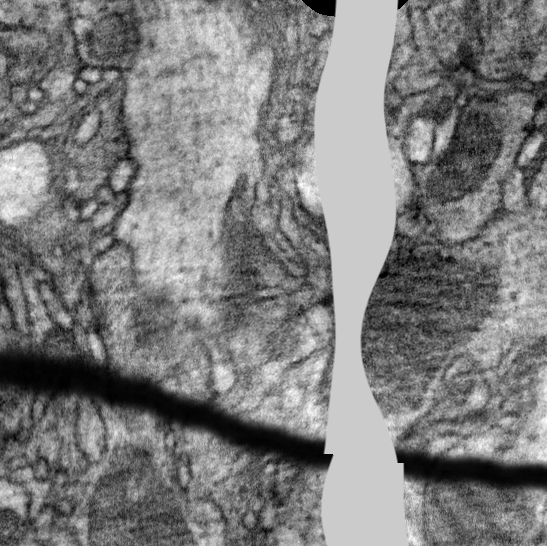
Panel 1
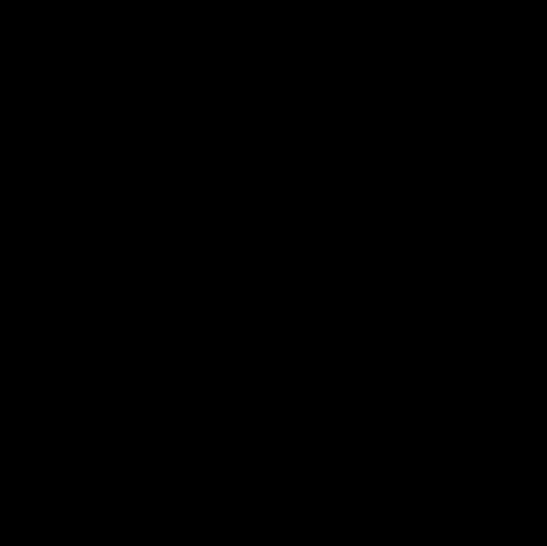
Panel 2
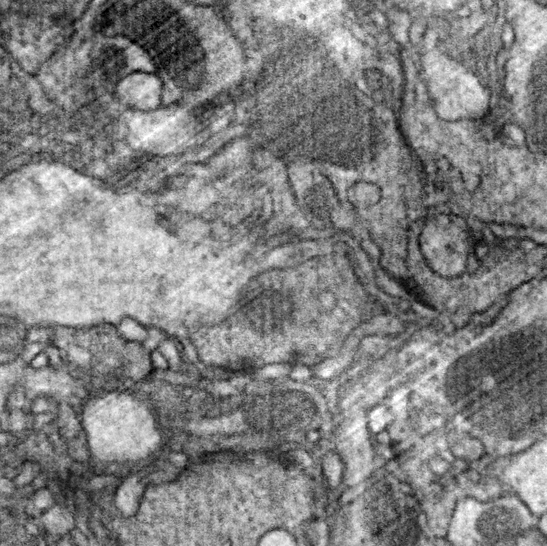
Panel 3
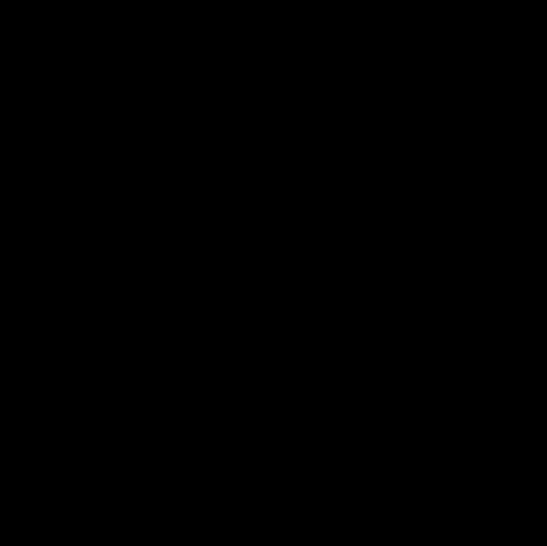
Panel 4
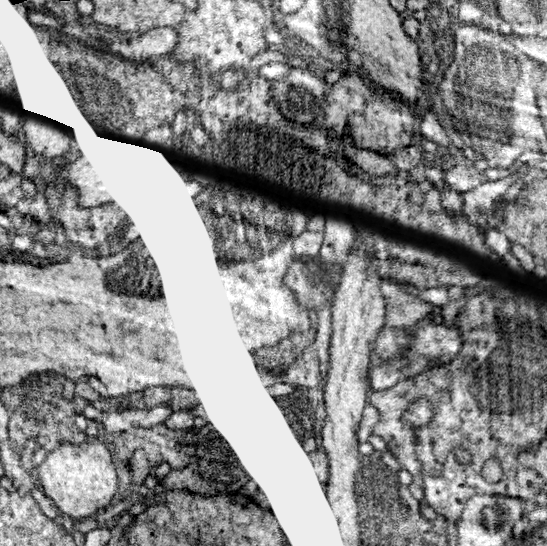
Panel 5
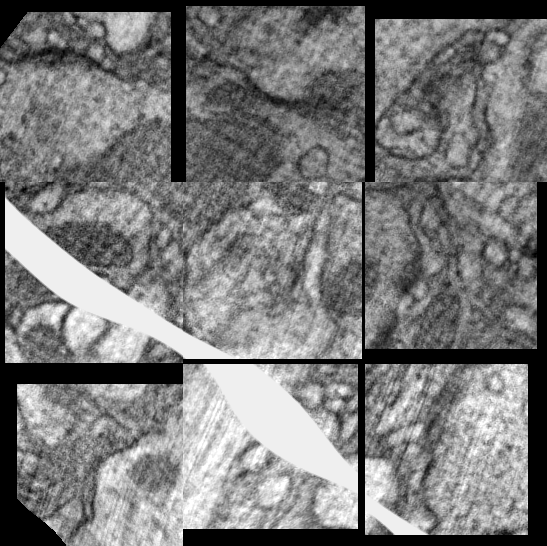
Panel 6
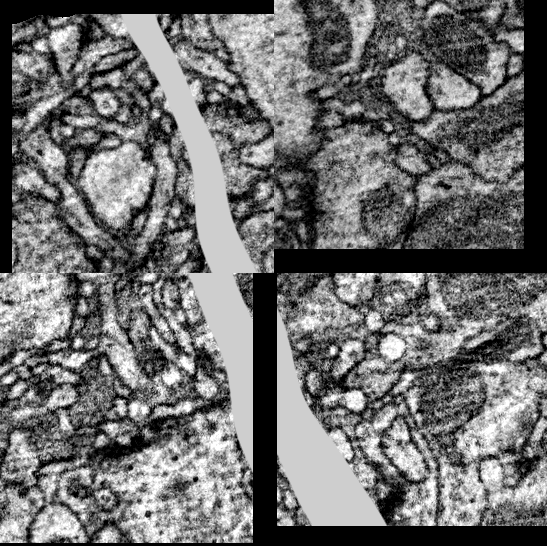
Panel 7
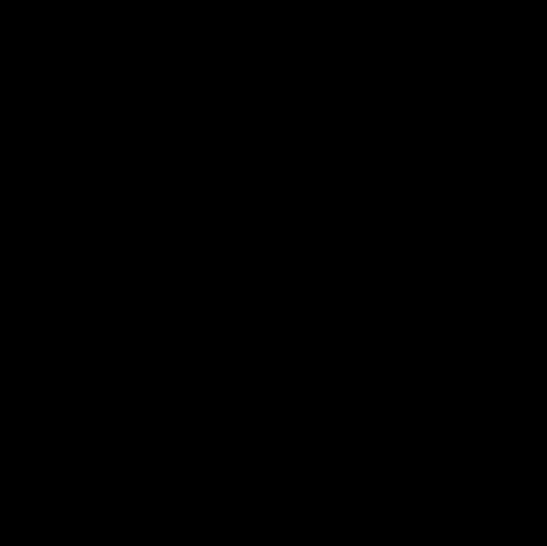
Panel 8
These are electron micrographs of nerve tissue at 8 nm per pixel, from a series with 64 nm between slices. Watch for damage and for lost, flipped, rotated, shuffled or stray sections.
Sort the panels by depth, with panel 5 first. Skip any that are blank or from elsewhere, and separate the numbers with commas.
5, 1, 3, 6, 7

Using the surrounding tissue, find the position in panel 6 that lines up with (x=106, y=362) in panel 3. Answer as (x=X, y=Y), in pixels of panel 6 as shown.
(x=277, y=490)

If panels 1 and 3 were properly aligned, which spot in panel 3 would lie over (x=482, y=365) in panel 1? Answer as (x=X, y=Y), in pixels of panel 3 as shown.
(x=359, y=56)

